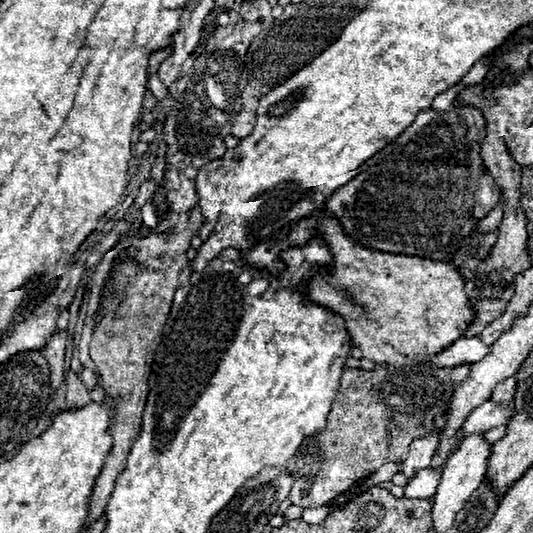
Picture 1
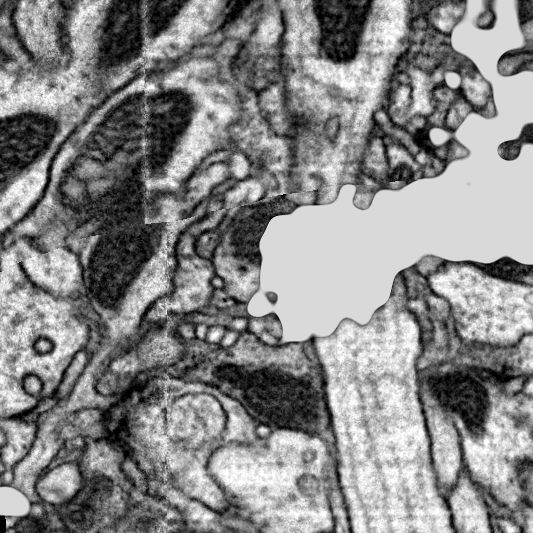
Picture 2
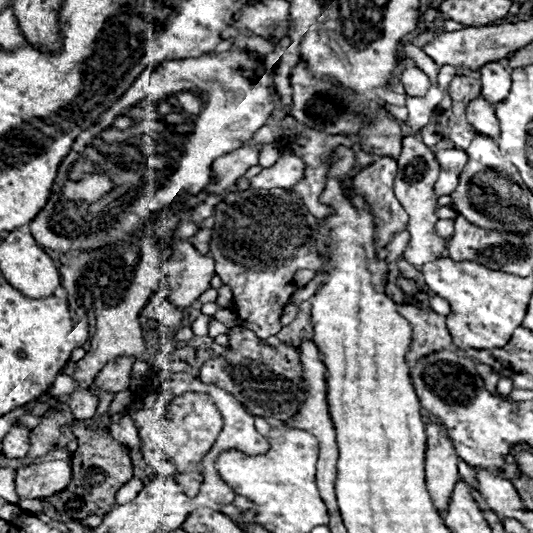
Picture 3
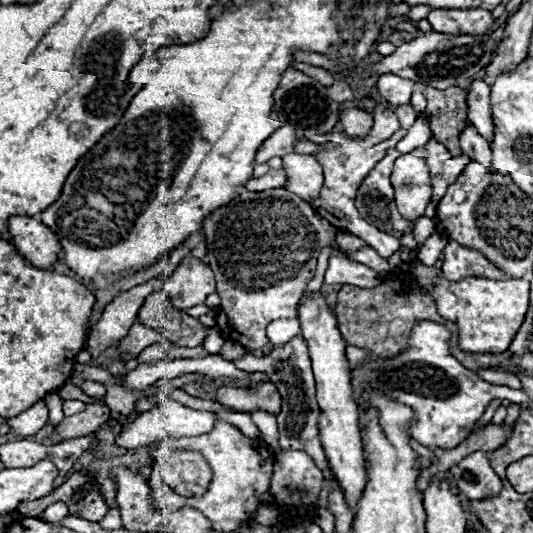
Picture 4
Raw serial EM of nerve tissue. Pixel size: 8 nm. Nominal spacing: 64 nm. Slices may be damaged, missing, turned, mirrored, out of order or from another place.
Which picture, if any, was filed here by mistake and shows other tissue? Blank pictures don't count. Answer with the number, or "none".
1

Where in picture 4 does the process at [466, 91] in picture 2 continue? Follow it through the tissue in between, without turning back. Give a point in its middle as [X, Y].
[480, 116]

